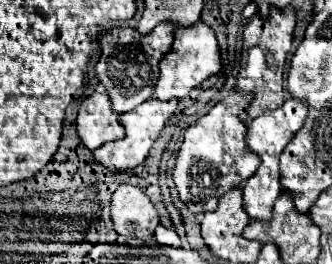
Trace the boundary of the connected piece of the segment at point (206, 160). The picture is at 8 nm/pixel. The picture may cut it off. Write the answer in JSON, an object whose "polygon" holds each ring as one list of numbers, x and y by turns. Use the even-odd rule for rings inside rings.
{"polygon":[[234,89,219,104,211,106,207,116,201,116,195,124,191,124,185,130,185,140,179,148,173,170,173,180,177,184,181,200,193,214,215,210,217,200,225,192,229,192,235,186,243,186,245,180,253,176,259,168,261,160,245,146,245,122,229,110,229,105,233,105,235,99,243,99,243,96]]}

